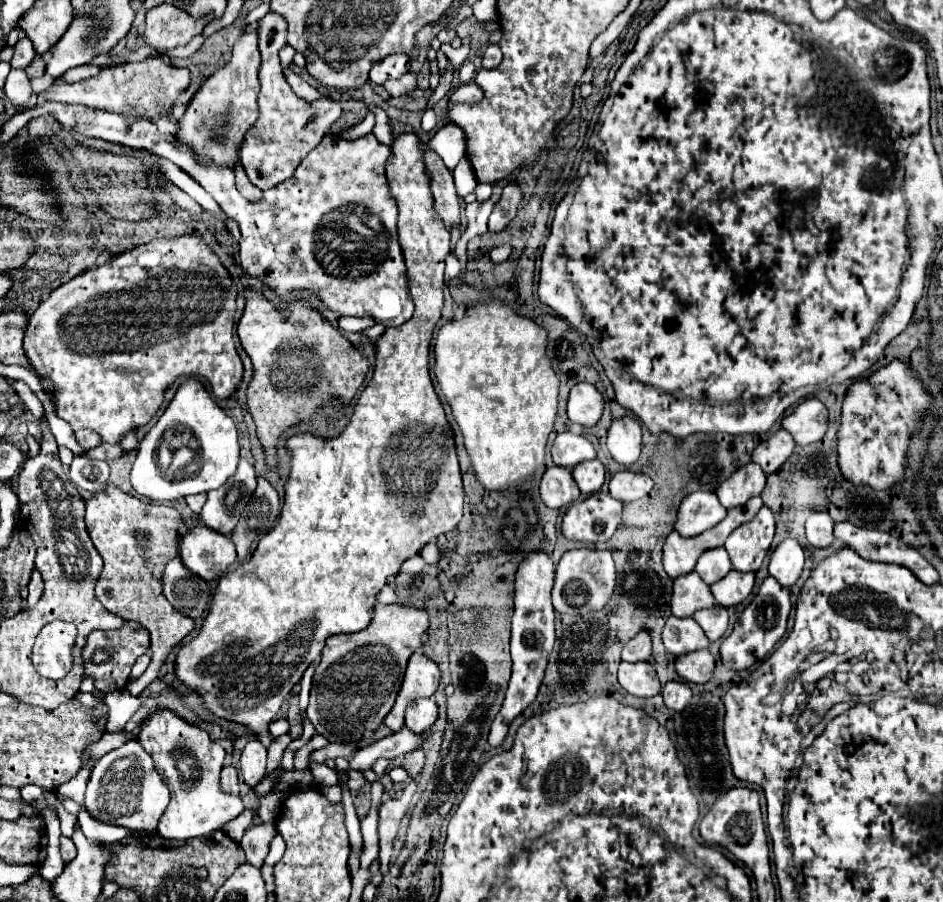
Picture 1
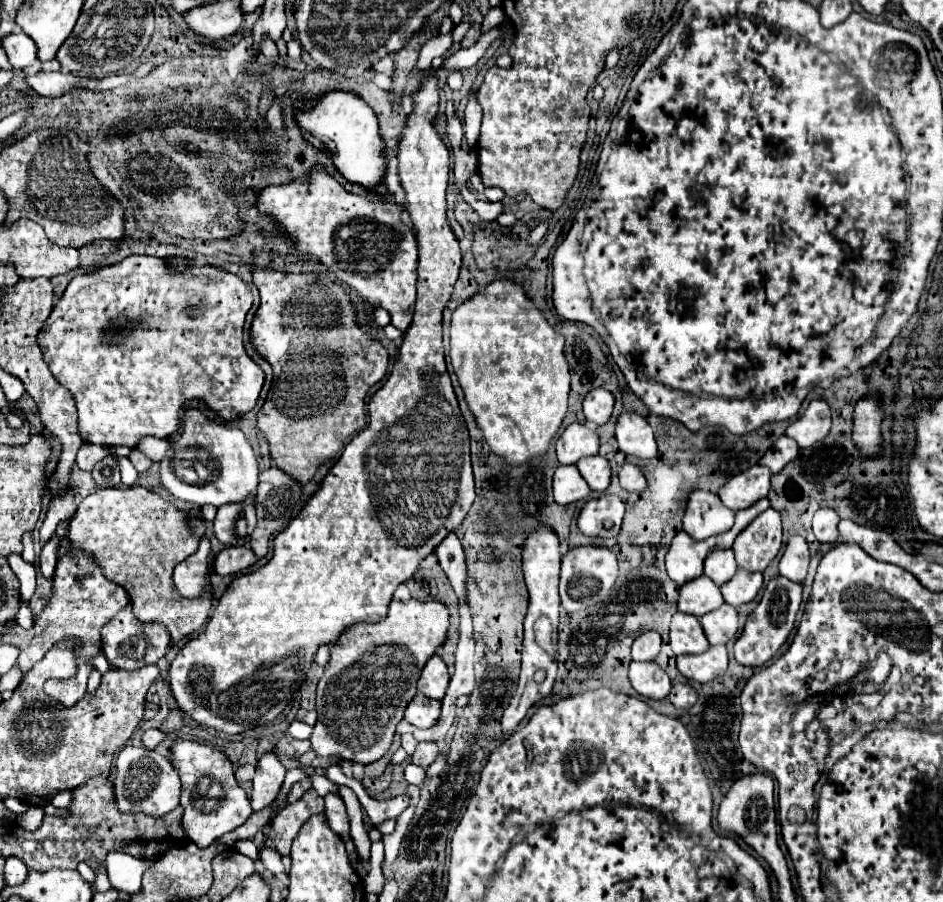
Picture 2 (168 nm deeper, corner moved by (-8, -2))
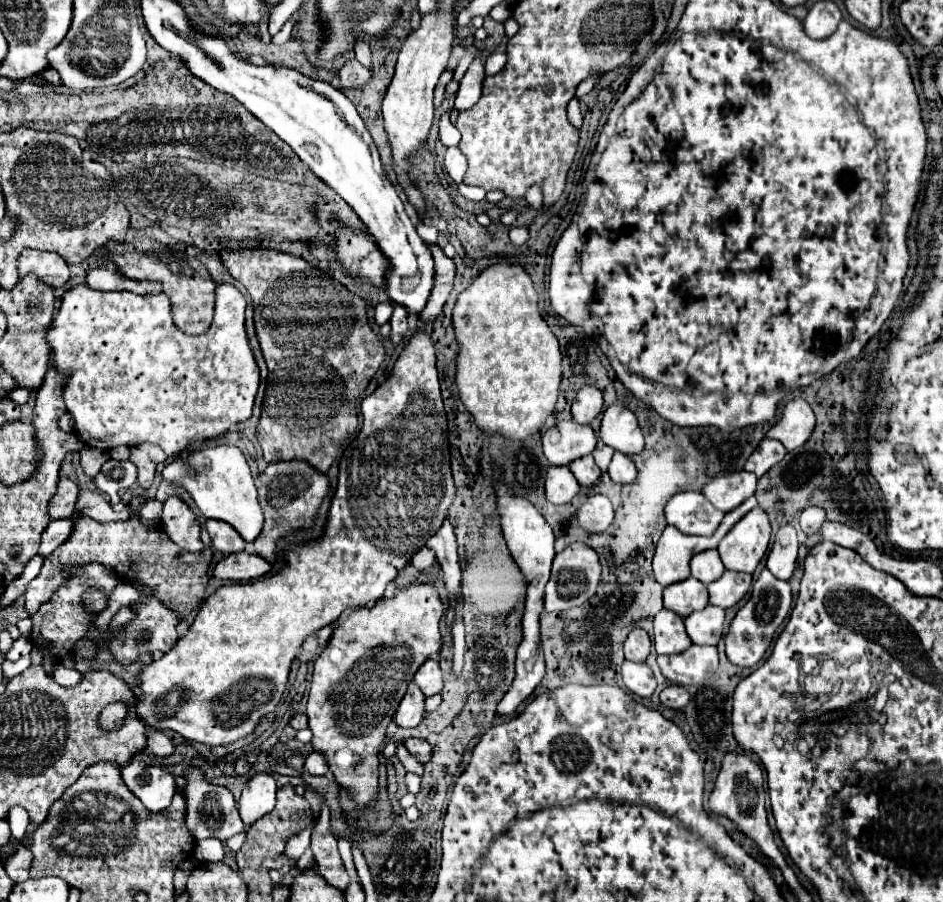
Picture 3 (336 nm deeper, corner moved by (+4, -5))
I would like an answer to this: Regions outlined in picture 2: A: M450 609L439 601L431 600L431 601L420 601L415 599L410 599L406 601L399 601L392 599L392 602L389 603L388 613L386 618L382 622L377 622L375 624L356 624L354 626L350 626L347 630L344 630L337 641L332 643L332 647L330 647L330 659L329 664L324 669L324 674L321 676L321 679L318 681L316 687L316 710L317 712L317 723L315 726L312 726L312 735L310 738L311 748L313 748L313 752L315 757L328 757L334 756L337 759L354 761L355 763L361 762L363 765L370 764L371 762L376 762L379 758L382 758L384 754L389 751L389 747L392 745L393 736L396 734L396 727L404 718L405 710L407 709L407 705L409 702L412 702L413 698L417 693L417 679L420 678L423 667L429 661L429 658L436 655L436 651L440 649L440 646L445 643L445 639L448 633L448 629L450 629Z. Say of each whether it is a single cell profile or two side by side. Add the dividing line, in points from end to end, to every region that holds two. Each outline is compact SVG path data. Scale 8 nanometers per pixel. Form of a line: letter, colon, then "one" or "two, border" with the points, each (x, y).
A: one

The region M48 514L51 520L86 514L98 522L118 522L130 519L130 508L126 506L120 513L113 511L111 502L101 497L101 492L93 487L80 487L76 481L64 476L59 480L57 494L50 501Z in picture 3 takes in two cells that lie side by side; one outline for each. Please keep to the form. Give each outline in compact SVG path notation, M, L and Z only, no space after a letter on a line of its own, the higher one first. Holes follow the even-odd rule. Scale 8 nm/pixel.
M61 477L57 494L50 501L48 514L51 520L66 519L76 514L75 504L78 498L78 485L69 477Z
M78 486L78 498L75 504L76 514L86 514L98 522L118 522L130 519L130 508L126 506L120 513L113 511L111 502L101 497L101 492L93 487Z

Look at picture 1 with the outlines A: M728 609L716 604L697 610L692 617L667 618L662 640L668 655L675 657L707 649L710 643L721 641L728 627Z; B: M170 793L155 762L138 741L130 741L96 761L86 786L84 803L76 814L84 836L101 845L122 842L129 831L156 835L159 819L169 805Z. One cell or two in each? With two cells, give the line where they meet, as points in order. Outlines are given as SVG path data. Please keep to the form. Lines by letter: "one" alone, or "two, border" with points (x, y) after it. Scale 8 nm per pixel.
A: two, border (692, 617), (702, 630), (710, 642)
B: two, border (83, 803), (97, 820), (121, 825), (129, 830)

